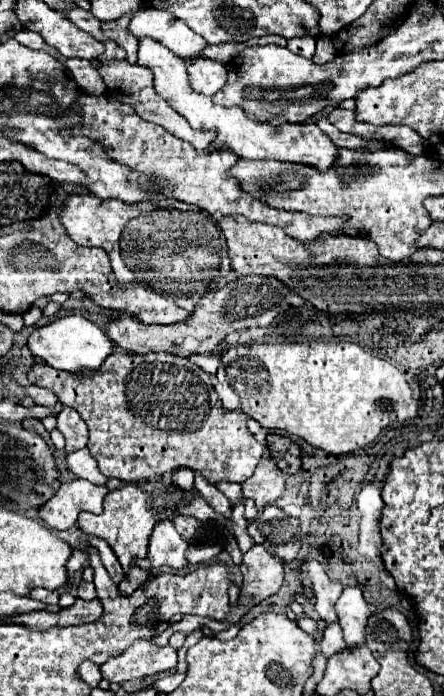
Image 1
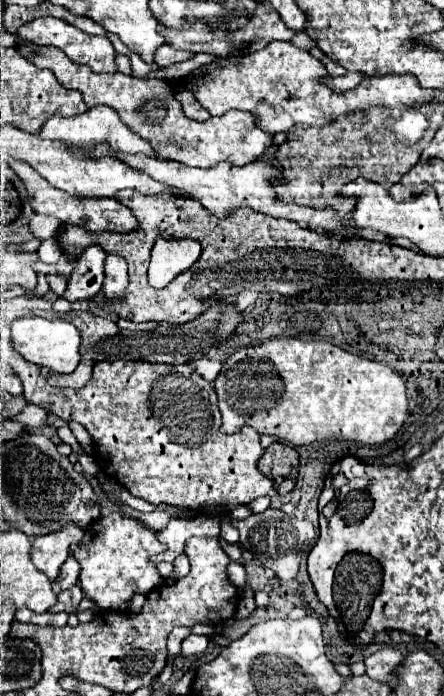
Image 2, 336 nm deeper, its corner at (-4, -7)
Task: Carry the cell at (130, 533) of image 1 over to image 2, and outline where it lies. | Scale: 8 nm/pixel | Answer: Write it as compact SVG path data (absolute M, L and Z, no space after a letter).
M110 513L92 523L86 529L84 543L74 545L70 551L82 567L78 583L84 595L104 611L128 611L134 593L146 595L164 581L156 565L150 563L150 555L162 553L164 545L140 521L120 513Z

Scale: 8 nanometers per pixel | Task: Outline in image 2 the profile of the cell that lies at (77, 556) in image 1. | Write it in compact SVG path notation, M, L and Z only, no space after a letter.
M70 555L70 557L64 561L64 565L60 567L60 575L58 575L56 583L60 585L60 589L70 589L72 585L78 583L78 575L80 575L80 565L78 565L78 561Z

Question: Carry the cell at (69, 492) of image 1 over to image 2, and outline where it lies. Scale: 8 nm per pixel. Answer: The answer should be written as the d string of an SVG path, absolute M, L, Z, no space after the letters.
M68 525L56 533L36 537L32 543L30 559L38 571L42 571L44 575L48 575L50 581L54 581L58 577L60 565L66 561L70 553L70 547L80 543L82 537L84 531L76 525Z

